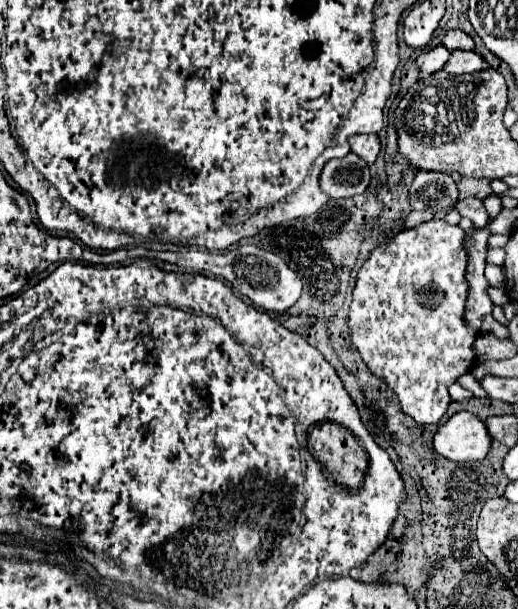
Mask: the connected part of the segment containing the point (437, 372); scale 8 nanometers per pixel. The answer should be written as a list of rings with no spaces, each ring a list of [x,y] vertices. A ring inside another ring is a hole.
[[[431,219],[413,229],[405,229],[389,243],[379,245],[357,275],[353,301],[349,307],[349,329],[353,335],[353,345],[361,353],[367,367],[397,393],[401,409],[419,425],[439,423],[451,403],[447,393],[449,385],[455,383],[461,375],[469,373],[475,365],[473,341],[479,333],[469,327],[463,317],[467,301],[467,261],[469,253],[465,249],[465,231],[459,225]],[[459,291],[465,293],[465,299],[461,299]]]

